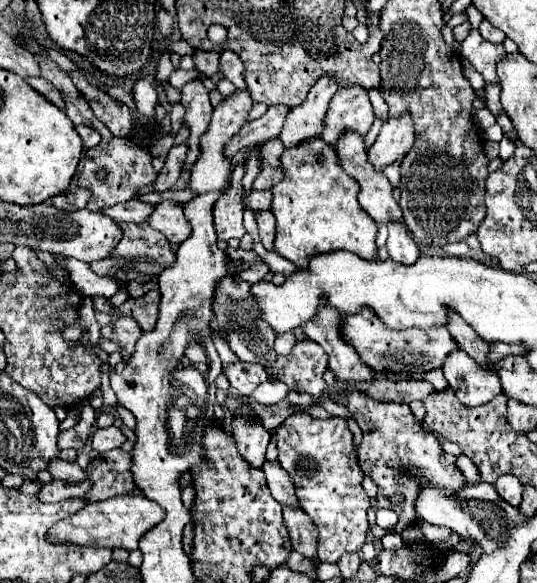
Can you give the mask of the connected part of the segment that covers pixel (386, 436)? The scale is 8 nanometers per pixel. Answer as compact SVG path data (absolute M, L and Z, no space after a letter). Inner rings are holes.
M352 394L348 400L348 410L354 414L354 420L362 428L362 442L358 446L358 458L360 468L366 476L370 476L378 486L378 504L376 508L392 508L398 514L398 524L394 526L394 532L400 534L408 524L418 520L416 510L412 510L412 502L416 500L416 482L412 478L400 478L396 474L396 466L412 466L414 470L420 470L424 478L432 478L436 486L448 486L448 490L460 490L464 486L462 472L454 466L454 456L446 454L440 448L440 442L434 434L426 432L422 424L418 424L410 412L408 406L400 404L388 404L388 406L376 406L374 402L368 402L368 398L360 398L360 394ZM400 492L404 496L404 502L392 504L388 502L388 496Z

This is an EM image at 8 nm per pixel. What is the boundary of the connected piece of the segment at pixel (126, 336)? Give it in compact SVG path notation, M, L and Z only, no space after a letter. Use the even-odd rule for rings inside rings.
M116 320L114 322L114 342L122 344L124 350L132 352L134 344L140 336L142 336L142 330L134 320Z

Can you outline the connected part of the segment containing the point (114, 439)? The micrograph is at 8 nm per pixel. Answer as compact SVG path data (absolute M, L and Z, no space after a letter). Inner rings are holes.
M116 426L98 428L92 436L92 448L100 454L106 450L112 450L112 448L120 448L124 442L126 442L126 438L120 432L120 428L116 428Z

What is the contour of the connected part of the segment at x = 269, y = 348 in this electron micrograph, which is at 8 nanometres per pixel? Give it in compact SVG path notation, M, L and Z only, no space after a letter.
M226 274L224 278L220 278L220 282L216 282L216 292L214 292L214 328L224 330L224 334L228 336L228 346L230 350L244 362L260 362L260 364L270 364L276 358L276 350L274 350L274 330L270 330L270 326L266 326L266 322L262 318L256 318L256 308L252 306L252 296L250 296L250 282L240 280L238 276Z

